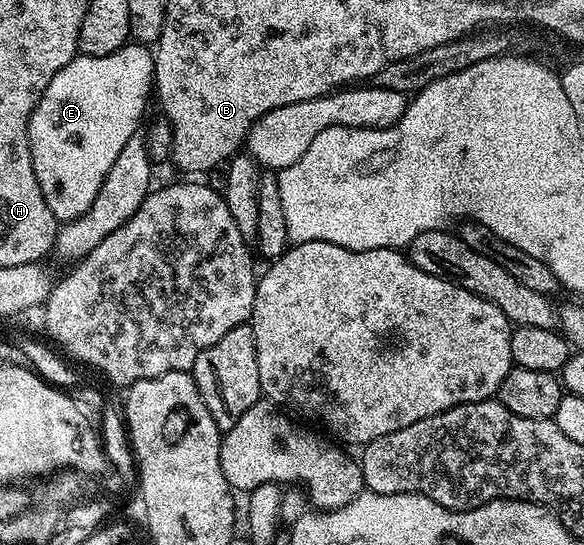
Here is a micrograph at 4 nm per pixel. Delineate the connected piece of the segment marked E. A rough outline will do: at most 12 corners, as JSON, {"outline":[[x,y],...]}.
{"outline":[[154,54],[75,56],[30,116],[60,222],[92,206],[139,131]]}

